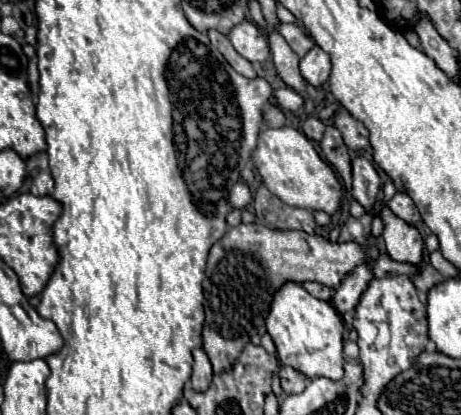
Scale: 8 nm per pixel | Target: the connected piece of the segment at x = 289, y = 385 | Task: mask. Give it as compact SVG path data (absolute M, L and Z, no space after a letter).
M282 366L278 374L280 374L280 380L282 380L282 390L286 394L300 394L300 392L304 392L306 382L308 382L308 378L304 374L300 374L298 370L294 370L290 366Z

